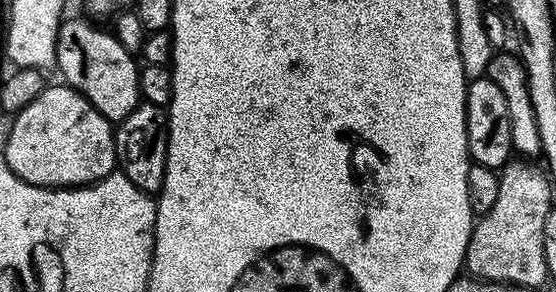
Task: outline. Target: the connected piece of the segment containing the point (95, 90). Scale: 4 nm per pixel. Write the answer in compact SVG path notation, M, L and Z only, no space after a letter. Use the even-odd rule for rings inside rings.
M81 17L74 21L62 21L58 31L56 68L64 76L64 84L80 91L92 103L95 111L103 114L110 123L120 123L142 102L139 61L130 49L119 43L119 39L108 28L100 29L99 26L92 25L97 23L89 21L84 21Z

